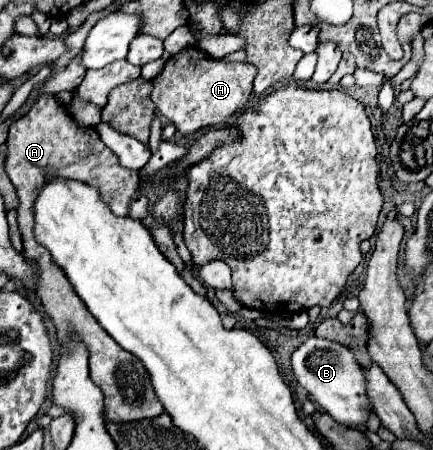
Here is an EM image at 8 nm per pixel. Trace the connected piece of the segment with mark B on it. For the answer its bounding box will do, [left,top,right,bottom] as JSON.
[291,336,373,428]

